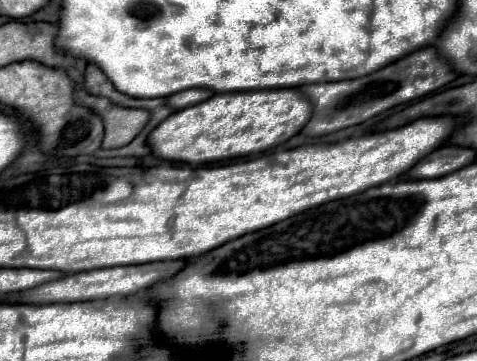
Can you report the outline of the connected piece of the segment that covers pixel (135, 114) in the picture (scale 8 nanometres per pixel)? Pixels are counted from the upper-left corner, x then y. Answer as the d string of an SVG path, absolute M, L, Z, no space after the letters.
M81 87L75 89L77 103L91 107L95 113L99 113L105 121L105 149L115 149L127 145L149 121L149 111L143 109L125 109L119 105L113 105L105 97L95 97L85 93Z

